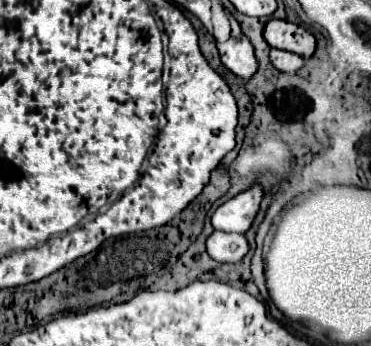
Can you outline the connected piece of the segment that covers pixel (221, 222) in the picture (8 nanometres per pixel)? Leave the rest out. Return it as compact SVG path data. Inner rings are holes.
M252 184L252 188L240 192L238 196L230 198L228 202L224 202L222 206L218 206L218 210L212 216L212 224L216 230L224 230L224 232L240 232L244 234L260 208L264 190L260 184Z

